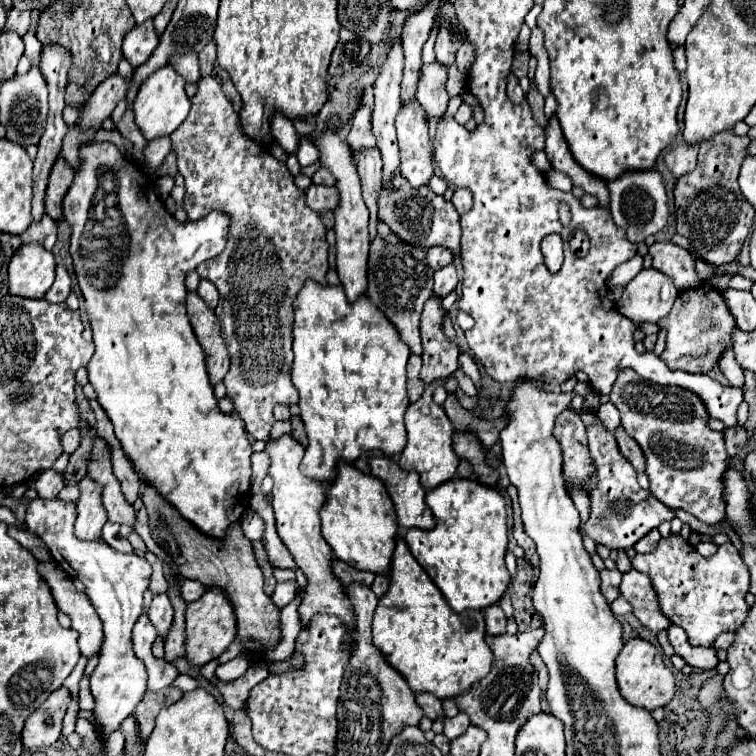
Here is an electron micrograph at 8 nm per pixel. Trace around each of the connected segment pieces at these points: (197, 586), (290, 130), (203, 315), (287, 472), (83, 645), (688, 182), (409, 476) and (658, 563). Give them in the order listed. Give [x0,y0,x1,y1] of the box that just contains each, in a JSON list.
[[181,578,205,602],[271,112,297,152],[187,294,229,386],[265,434,355,628],[39,562,103,660],[675,132,753,264],[369,456,435,530],[631,534,749,646]]

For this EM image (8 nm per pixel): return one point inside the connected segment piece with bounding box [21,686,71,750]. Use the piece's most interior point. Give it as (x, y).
(43, 728)

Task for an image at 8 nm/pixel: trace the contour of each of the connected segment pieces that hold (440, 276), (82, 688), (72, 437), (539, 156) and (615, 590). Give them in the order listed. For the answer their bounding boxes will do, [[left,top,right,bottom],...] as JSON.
[[433,264,457,296],[79,676,95,711],[63,428,81,452],[531,150,551,172],[601,570,621,602]]

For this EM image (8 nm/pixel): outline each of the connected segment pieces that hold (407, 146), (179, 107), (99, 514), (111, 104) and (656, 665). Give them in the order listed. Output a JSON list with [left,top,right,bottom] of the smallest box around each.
[[395,100,433,186],[135,64,191,140],[75,476,107,540],[79,74,133,128],[617,638,675,710]]

